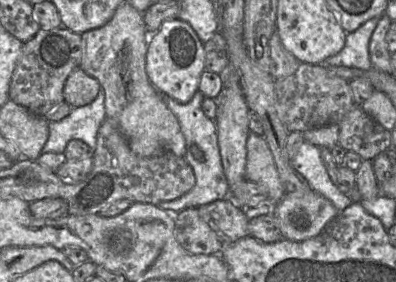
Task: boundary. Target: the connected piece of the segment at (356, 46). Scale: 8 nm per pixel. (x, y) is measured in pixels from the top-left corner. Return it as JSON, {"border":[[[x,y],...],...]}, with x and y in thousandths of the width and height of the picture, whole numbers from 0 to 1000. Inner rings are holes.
{"border":[[[955,60],[939,64],[896,110],[876,117],[864,177],[808,227],[902,241],[909,248],[939,245],[932,152],[957,67]]]}

